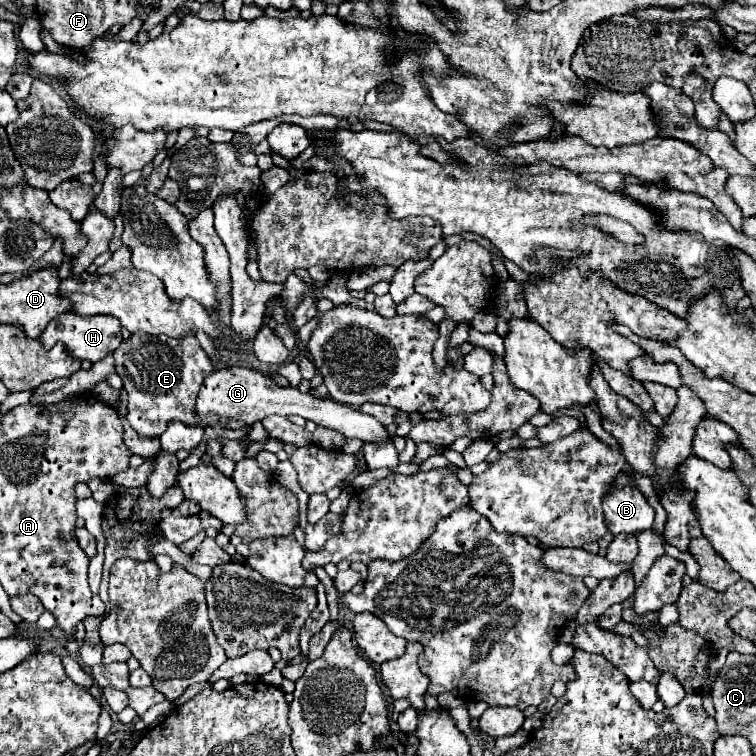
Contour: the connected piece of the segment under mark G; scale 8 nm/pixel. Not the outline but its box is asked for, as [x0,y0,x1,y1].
[197,368,389,442]

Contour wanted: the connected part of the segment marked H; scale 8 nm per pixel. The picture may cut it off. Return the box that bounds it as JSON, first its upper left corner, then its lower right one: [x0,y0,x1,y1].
[39,312,121,364]

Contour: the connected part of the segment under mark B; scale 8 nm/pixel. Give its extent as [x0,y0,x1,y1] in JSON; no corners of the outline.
[603,474,655,536]

